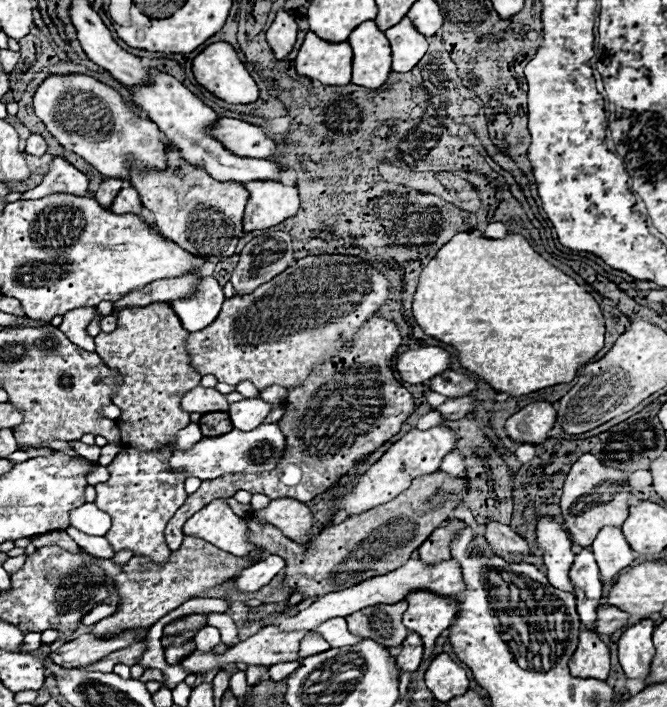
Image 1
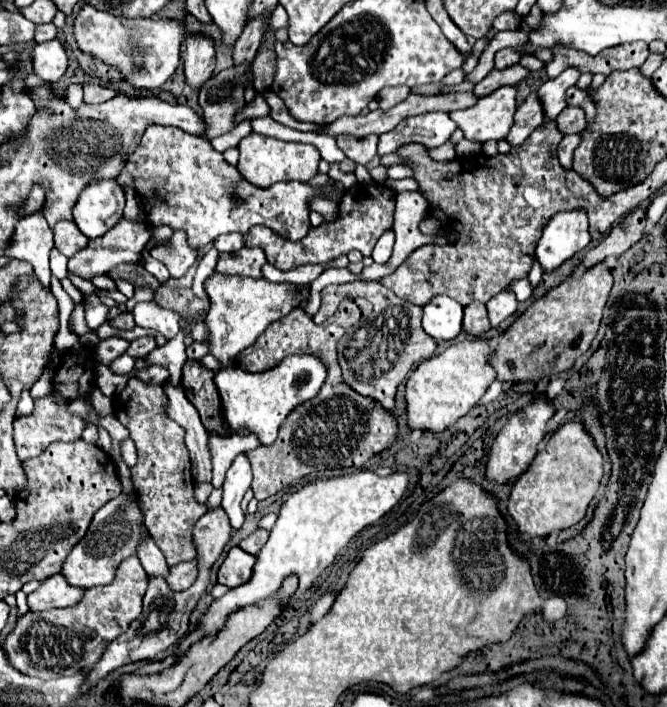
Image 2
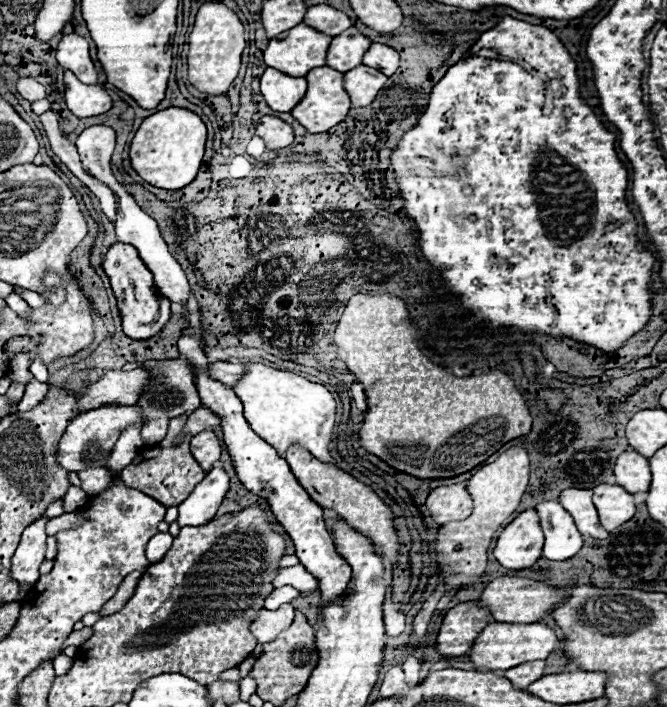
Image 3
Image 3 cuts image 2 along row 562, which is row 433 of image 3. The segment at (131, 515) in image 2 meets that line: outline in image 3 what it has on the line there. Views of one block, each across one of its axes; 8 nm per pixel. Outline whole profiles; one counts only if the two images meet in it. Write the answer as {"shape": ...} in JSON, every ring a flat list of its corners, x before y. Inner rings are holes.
{"shape":[[102,406,98,410,90,410,90,412,76,416,68,424,68,428,58,444,58,452,56,452,58,464,68,472,80,472,80,470,86,470,92,466,104,466,106,456,112,452,122,428,126,428,134,422,144,422,142,414,138,412,138,406]]}

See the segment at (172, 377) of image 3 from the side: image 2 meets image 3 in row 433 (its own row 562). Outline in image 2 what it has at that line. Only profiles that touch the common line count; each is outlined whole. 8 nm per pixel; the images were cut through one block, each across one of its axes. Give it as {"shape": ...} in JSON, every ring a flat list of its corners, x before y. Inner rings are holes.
{"shape":[[146,540,140,544,138,548,138,558,142,562,142,568,146,570,146,574,152,576,162,576,166,578,166,574,170,572,164,554,160,552,160,548,154,544,154,540]]}

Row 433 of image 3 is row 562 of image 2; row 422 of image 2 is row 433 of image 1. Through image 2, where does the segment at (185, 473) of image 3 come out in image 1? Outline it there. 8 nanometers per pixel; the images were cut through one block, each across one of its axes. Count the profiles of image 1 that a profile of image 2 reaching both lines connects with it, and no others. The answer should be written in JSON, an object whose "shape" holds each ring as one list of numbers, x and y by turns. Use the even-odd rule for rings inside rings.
{"shape":[[166,302,150,304,150,308,124,308,118,312,118,326,110,334,98,334,96,340,96,354,106,362,108,368,122,374,122,384,114,388,112,402,120,408,120,418,116,424,122,430,122,444,132,446,138,450,156,450,168,446,176,432,190,424,188,412,180,410,180,398,194,386,200,384,200,378,194,368,190,366,190,356,184,348,188,332,182,328,178,316,168,308]]}

